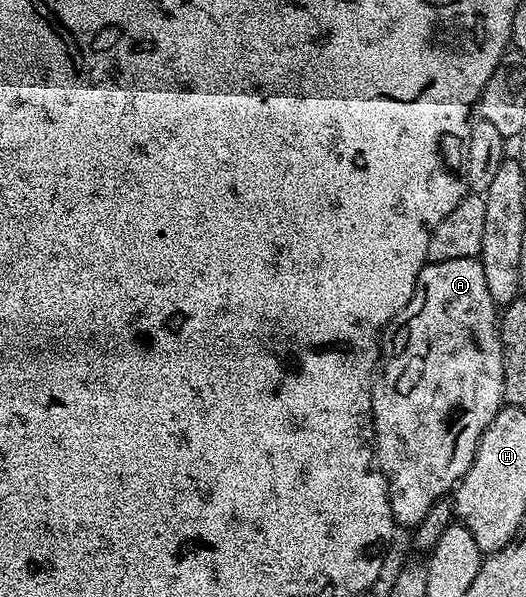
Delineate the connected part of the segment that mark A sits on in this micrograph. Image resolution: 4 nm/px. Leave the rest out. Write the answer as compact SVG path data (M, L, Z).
M478 258L445 260L444 262L428 261L419 273L415 295L383 332L379 364L371 388L371 420L373 423L375 462L387 482L387 495L389 496L391 511L400 527L414 528L419 526L421 520L425 520L425 512L429 512L429 508L433 508L436 500L448 497L455 487L462 482L465 472L469 472L469 468L473 464L473 456L477 452L477 444L481 440L485 428L489 428L493 416L497 416L502 405L504 405L503 349L499 339L497 307L493 296L489 294L489 284L485 284L485 268L480 264Z

